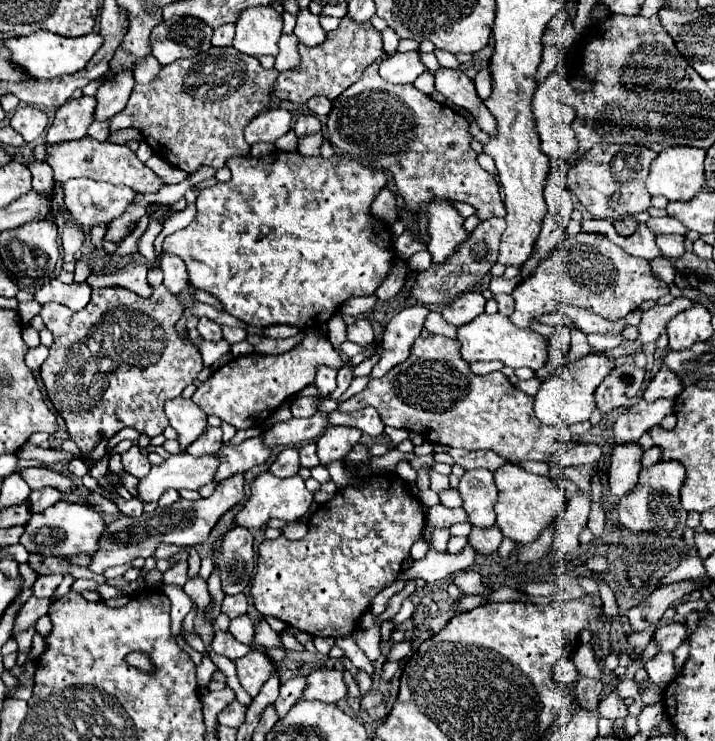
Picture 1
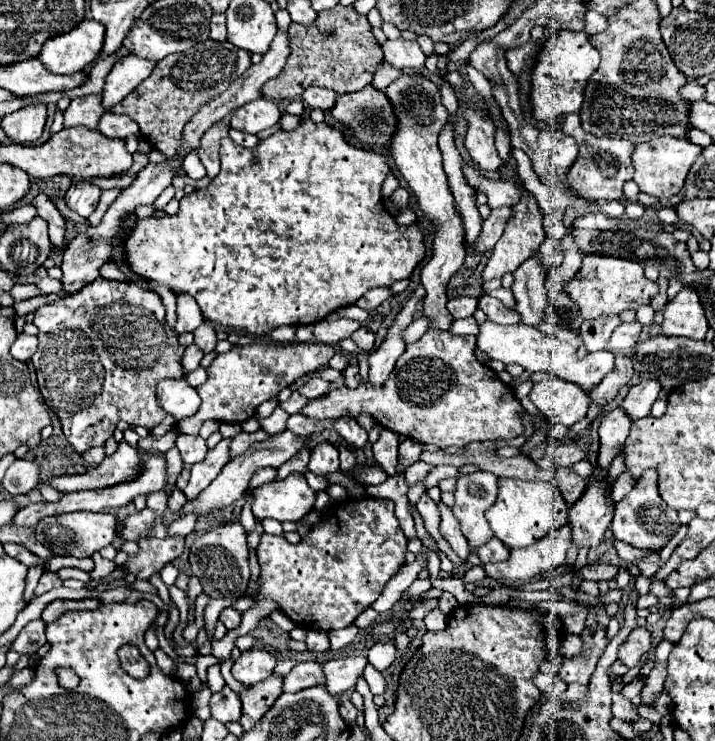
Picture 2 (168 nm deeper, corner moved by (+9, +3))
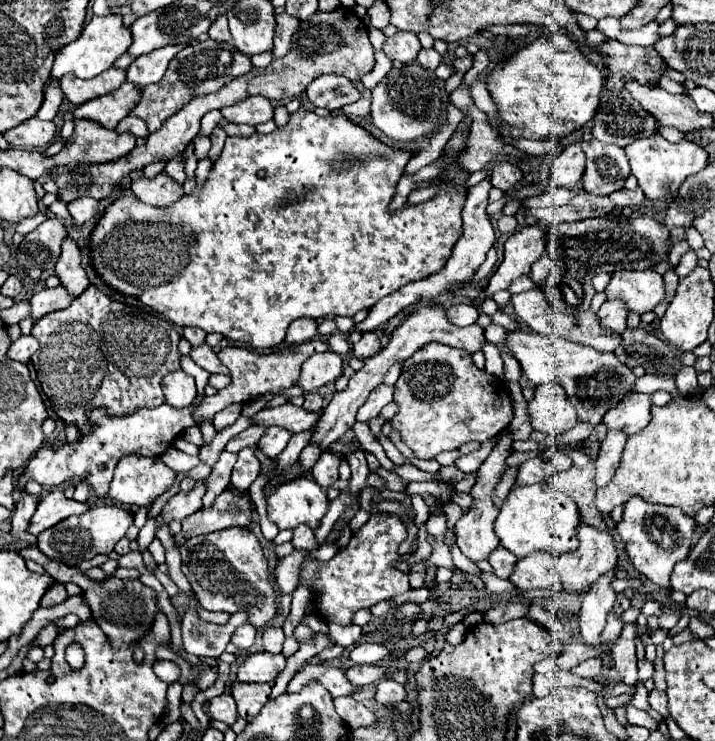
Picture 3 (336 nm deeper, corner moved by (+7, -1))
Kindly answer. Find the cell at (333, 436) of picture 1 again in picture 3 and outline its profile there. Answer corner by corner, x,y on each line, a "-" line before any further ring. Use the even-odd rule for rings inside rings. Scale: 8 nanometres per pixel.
324,451
312,469
312,477
320,487
328,489
332,483
338,481
338,467
340,467
340,457
330,451

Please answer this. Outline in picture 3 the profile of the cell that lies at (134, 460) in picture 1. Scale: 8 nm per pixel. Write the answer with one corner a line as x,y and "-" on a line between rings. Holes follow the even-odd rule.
124,455
110,483
110,497
124,505
148,507
154,497
166,493
176,473
160,457

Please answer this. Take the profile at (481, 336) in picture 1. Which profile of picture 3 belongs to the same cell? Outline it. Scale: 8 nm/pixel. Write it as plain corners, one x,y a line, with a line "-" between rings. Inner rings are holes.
512,331
504,335
504,341
498,345
502,353
510,353
522,367
524,375
532,385
540,383
558,383
564,387
568,399
576,407
582,421
600,423
604,413
614,407
620,399
626,397
626,391
632,391
636,381
630,367
620,363
614,353
600,353
592,347
564,341
560,337
528,333
528,331

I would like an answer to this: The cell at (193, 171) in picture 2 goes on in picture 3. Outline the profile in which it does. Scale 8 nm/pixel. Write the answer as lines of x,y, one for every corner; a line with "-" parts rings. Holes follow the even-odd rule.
196,137
194,141
196,141
196,143
194,143
194,153
196,153
196,159
198,159
198,161
206,159
206,155
208,155
208,151
210,151
210,139

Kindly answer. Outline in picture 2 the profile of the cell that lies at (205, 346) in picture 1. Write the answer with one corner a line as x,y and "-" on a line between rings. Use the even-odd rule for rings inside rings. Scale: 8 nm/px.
194,345
186,347
186,351
184,351
184,355
182,355
182,369
184,369
184,373
188,375
188,373
196,371
196,369
200,367
202,357
204,357
204,355
202,355
202,351
198,351
198,347
194,347

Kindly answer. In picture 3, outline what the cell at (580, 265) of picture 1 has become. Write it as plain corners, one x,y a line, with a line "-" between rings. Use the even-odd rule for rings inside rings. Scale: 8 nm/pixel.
654,269
614,271
604,293
608,301
618,299
626,305
626,311
642,315
664,301
664,283
662,275
658,275

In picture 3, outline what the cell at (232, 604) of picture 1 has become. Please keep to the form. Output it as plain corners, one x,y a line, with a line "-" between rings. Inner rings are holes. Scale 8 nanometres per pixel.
242,625
232,633
232,643
238,649
250,649
254,643
254,637
256,637
256,629
252,625

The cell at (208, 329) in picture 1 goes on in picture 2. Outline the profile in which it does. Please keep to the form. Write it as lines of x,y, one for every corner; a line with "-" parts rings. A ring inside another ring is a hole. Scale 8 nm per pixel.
204,321
196,331
194,331
194,345
204,351
204,353
212,353
214,347
216,347
216,333
214,333
214,327

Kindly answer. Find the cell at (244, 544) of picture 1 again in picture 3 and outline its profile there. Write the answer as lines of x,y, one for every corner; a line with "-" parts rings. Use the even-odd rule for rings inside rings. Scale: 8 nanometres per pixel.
232,527
204,537
188,539
188,543
180,547
180,555
182,555
182,571
188,577
192,591
198,595
198,601
206,611
236,613
236,611
254,611
254,607
258,607
262,609
262,625
266,625
276,615
276,589
274,585
270,585
268,565
262,563
264,555
262,555
260,543
254,537
254,533
250,533
248,529

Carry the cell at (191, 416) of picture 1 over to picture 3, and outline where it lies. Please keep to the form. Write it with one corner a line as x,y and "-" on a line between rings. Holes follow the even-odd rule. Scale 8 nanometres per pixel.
174,371
166,375
166,379
162,381
162,391
164,391
166,403
176,409
190,407
198,395
194,379
184,371

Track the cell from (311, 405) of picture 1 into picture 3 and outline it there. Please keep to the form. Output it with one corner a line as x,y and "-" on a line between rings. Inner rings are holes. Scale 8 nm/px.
258,425
258,427
250,427
250,429
238,433
236,437
232,437
232,439
228,441
226,449
238,453
238,451
244,449
244,447
254,447
256,441
260,441
260,437
264,437
264,433
266,433
266,427
260,427
260,425

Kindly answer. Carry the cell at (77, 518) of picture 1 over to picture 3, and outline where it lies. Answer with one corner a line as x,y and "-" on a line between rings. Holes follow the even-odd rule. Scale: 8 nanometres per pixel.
116,505
92,507
92,511
66,517
58,525
42,531
38,535
38,549
52,561
66,563
66,565
78,565
84,559
92,559
98,553
110,553
114,545
126,535
130,525
132,525
132,515

